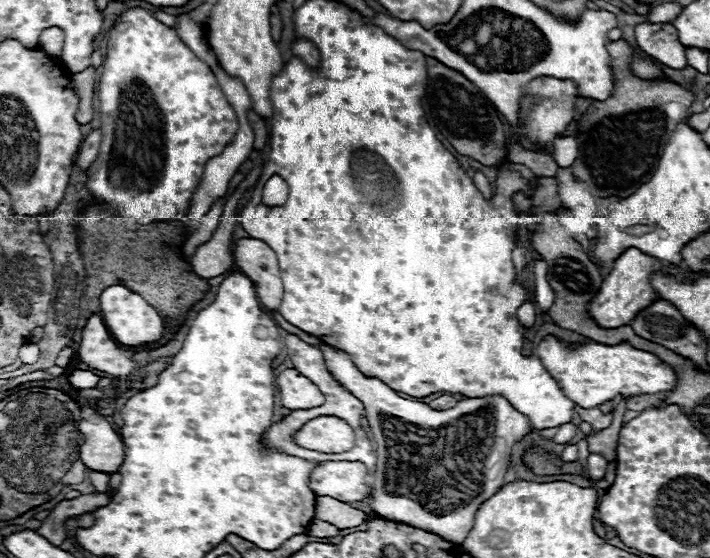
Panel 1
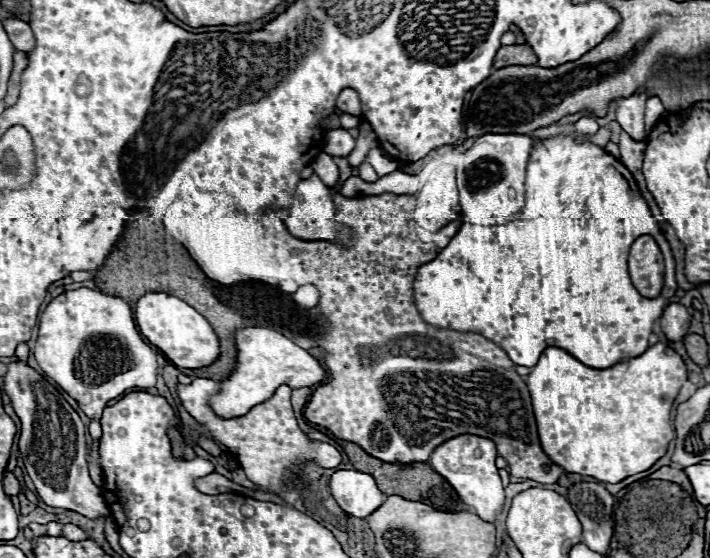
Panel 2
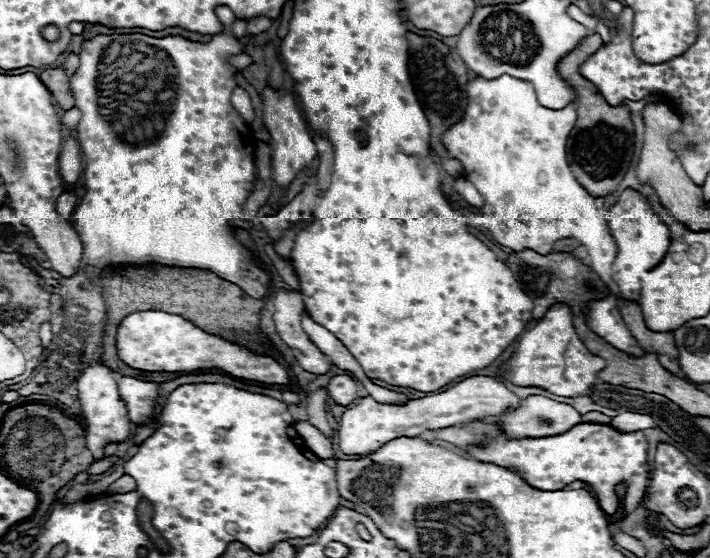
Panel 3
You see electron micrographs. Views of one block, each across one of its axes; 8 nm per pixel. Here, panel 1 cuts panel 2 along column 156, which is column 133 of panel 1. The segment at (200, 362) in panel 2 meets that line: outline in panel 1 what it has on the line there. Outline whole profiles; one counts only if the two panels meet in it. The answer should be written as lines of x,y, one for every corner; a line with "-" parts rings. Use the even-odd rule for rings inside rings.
110,286
100,296
100,312
104,326
116,338
116,342
126,347
148,346
160,342
164,334
164,320
142,296
124,288
124,286

